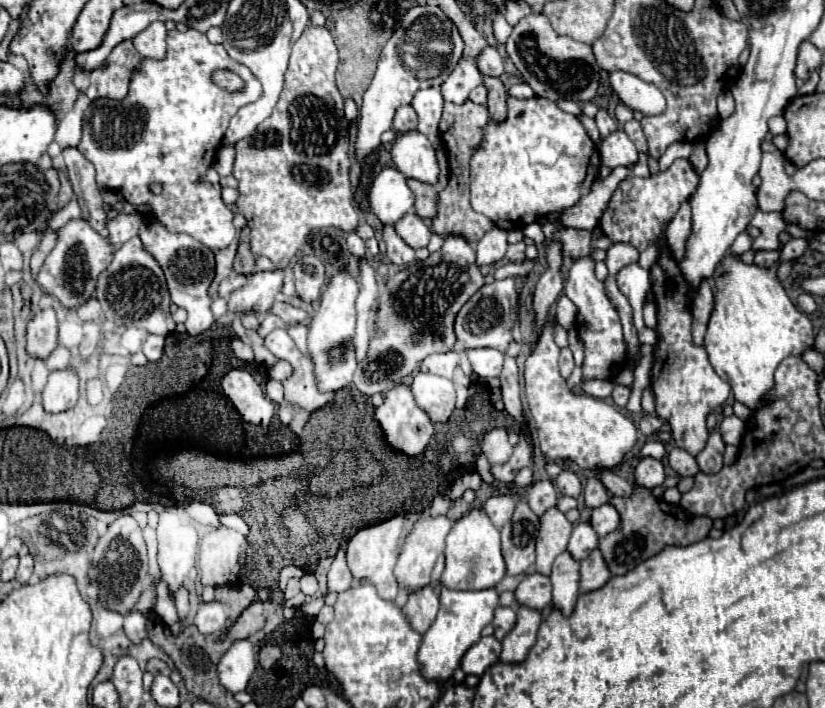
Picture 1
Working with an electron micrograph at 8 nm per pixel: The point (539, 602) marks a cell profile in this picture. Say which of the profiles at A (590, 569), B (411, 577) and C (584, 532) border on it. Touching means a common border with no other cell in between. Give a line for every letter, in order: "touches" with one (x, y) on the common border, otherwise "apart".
A: apart
B: apart
C: apart

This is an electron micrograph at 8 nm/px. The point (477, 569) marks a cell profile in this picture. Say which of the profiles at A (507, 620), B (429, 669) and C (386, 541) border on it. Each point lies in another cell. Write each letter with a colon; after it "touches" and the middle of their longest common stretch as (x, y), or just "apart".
A: apart
B: touches (467, 589)
C: apart

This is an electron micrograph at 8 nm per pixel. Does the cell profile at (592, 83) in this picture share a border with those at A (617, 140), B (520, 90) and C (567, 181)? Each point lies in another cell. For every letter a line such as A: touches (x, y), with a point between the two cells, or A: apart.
A: apart
B: touches (529, 85)
C: touches (546, 97)

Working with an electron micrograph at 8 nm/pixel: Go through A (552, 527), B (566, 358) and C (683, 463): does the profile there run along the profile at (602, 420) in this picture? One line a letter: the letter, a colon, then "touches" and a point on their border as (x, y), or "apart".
A: apart
B: touches (558, 366)
C: apart

